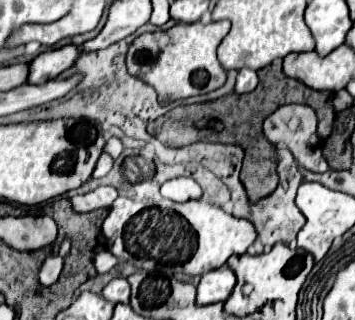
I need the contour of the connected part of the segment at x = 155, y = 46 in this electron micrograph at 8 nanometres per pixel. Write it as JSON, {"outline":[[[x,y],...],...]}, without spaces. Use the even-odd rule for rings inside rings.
{"outline":[[[195,22],[195,24],[175,24],[165,32],[151,32],[139,36],[127,52],[127,68],[129,74],[141,78],[149,86],[153,86],[159,94],[161,104],[169,104],[173,100],[183,100],[199,94],[213,92],[221,88],[227,80],[227,72],[217,60],[217,48],[221,40],[229,34],[231,22]]]}

